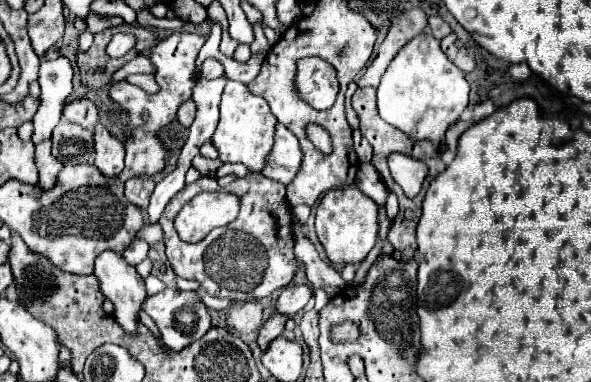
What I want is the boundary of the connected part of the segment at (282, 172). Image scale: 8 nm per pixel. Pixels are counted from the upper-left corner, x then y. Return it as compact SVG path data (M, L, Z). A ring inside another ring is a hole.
M276 124L274 146L268 154L268 160L266 160L266 166L264 166L262 174L266 178L288 184L296 176L296 170L300 168L300 162L302 162L300 142L292 136L292 132L286 126Z

